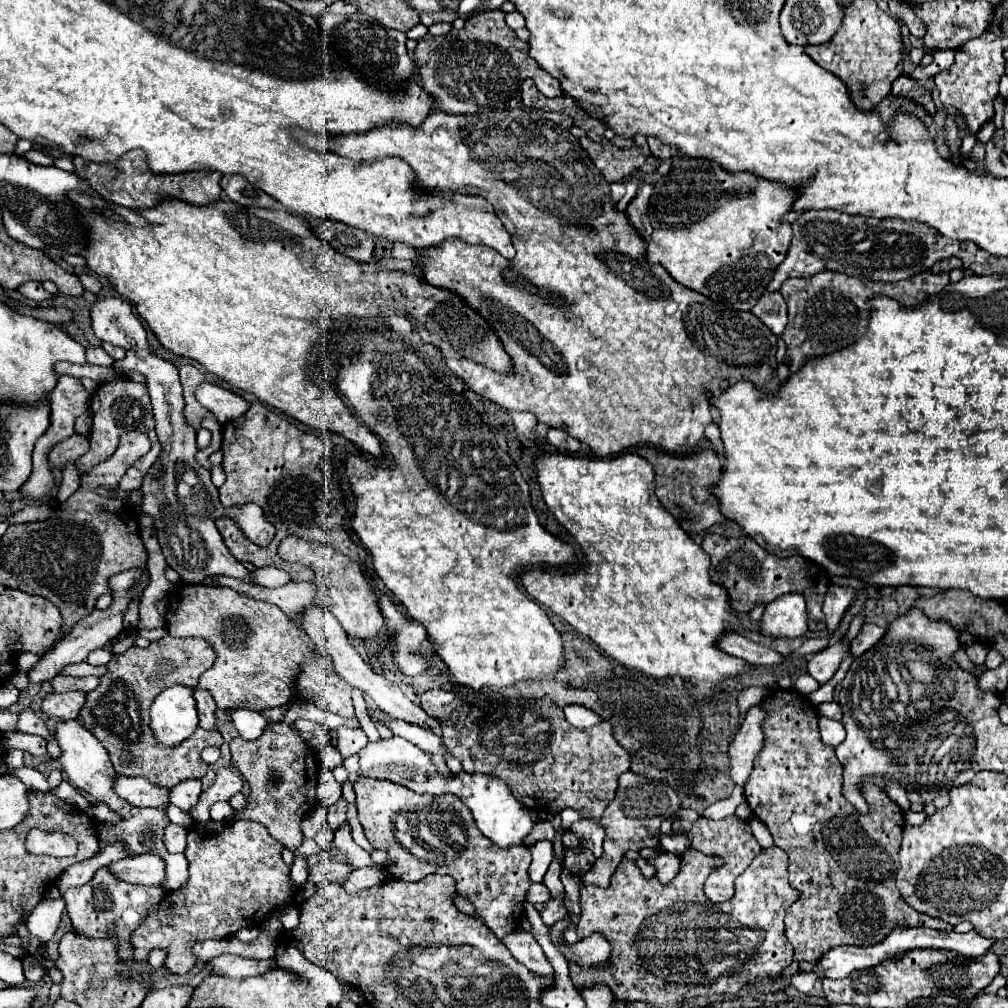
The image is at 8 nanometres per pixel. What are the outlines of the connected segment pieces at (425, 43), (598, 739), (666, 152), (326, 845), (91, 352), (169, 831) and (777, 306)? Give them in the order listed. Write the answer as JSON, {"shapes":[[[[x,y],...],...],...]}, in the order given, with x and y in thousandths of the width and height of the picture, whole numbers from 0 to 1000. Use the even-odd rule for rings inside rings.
{"shapes":[[[[488,9],[464,17],[458,31],[448,29],[448,33],[440,37],[423,33],[415,39],[411,53],[419,84],[433,98],[435,106],[448,114],[468,114],[496,106],[518,106],[516,84],[524,76],[532,80],[532,86],[540,94],[558,94],[554,80],[540,72],[540,68],[524,55],[524,49],[524,43],[512,39],[510,31],[502,25],[500,13]]],[[[427,684],[419,689],[419,703],[429,711],[440,713],[440,733],[442,743],[458,757],[460,765],[482,767],[498,771],[498,775],[506,781],[510,791],[518,795],[524,803],[540,805],[540,807],[556,807],[565,801],[575,807],[577,813],[595,814],[601,799],[609,793],[613,783],[613,771],[625,765],[625,749],[609,735],[607,721],[603,715],[595,715],[585,723],[571,723],[563,719],[560,707],[554,699],[546,695],[546,691],[538,693],[472,693],[470,697],[454,693],[450,686],[442,684]]],[[[643,136],[643,144],[645,144],[647,154],[649,154],[649,156],[653,156],[655,160],[661,160],[661,158],[665,158],[665,156],[669,156],[669,154],[673,152],[673,148],[671,148],[671,146],[661,144],[661,142],[653,140],[651,136]]],[[[323,815],[313,827],[312,833],[319,843],[326,843],[330,831],[331,824],[326,820],[325,816]]],[[[89,344],[89,346],[85,346],[85,358],[91,360],[91,362],[111,364],[111,354],[101,344]]],[[[168,815],[163,828],[166,843],[170,846],[182,846],[185,841],[186,826],[184,821]]],[[[758,291],[746,311],[768,330],[774,332],[780,324],[780,299],[774,291]]]]}

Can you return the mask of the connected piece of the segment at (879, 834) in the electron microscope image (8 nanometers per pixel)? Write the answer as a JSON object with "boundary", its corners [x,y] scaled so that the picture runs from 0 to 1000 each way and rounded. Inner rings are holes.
{"boundary":[[[770,684],[766,688],[762,688],[754,699],[758,705],[760,705],[760,711],[756,715],[756,725],[758,725],[758,739],[752,747],[752,751],[748,753],[748,763],[744,767],[744,773],[742,777],[738,779],[738,787],[740,787],[740,795],[742,799],[746,801],[748,809],[762,820],[766,832],[768,832],[768,838],[772,838],[774,842],[780,844],[782,848],[782,868],[784,868],[784,876],[796,886],[794,894],[790,894],[782,904],[780,904],[780,932],[788,938],[788,953],[800,953],[800,955],[806,955],[812,953],[812,949],[815,949],[815,945],[819,945],[823,939],[837,939],[837,938],[849,938],[849,939],[863,939],[863,938],[869,938],[873,934],[877,934],[885,924],[887,920],[923,920],[923,922],[931,922],[931,924],[944,924],[946,920],[942,916],[919,916],[919,908],[917,906],[911,906],[907,904],[903,898],[899,898],[899,894],[895,892],[889,876],[887,876],[887,870],[889,870],[889,864],[891,864],[891,842],[893,842],[893,834],[895,834],[895,822],[897,822],[897,807],[895,803],[883,795],[883,791],[879,791],[879,787],[867,779],[867,777],[855,777],[855,789],[861,797],[861,807],[851,807],[847,803],[847,799],[835,789],[835,761],[829,753],[829,747],[827,743],[823,743],[821,739],[815,737],[813,733],[813,725],[812,725],[812,707],[810,707],[810,701],[808,697],[792,688],[792,686],[784,686],[784,684]]]}

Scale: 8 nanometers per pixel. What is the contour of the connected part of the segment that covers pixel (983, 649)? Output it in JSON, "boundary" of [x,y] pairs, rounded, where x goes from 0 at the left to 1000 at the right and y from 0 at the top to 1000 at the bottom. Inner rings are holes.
{"boundary":[[[966,638],[966,640],[962,640],[962,642],[960,642],[960,652],[962,652],[968,660],[974,660],[974,658],[976,658],[978,648],[980,648],[980,640]]]}

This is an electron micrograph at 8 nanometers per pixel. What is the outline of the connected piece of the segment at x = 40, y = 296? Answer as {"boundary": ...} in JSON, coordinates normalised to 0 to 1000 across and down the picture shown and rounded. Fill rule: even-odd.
{"boundary":[[[30,279],[30,281],[22,283],[22,287],[18,287],[18,289],[20,289],[24,295],[32,297],[32,299],[44,299],[44,297],[52,299],[52,297],[54,297],[54,293],[46,291],[44,285],[42,285],[42,281],[38,281],[38,279]]]}

